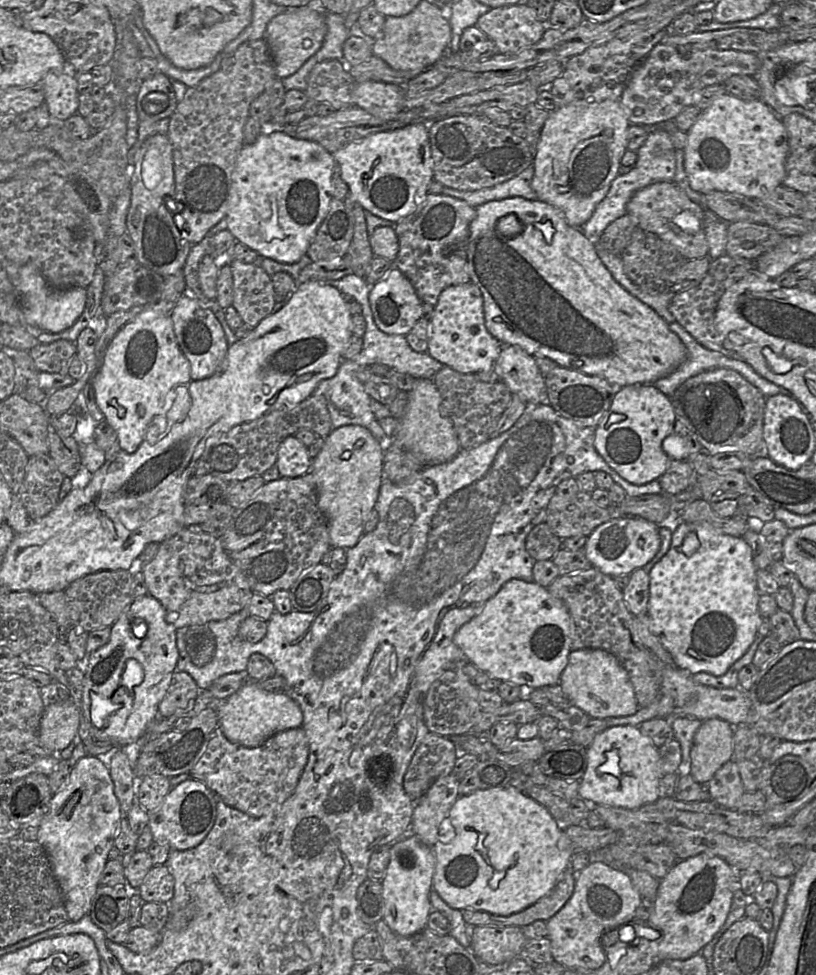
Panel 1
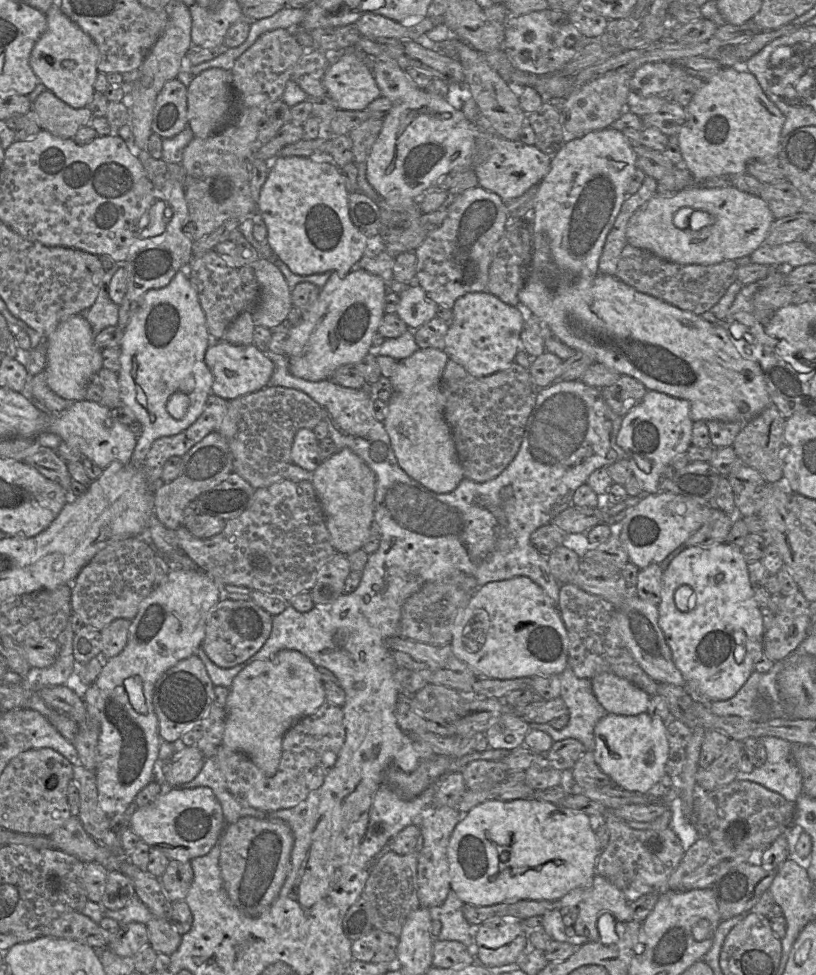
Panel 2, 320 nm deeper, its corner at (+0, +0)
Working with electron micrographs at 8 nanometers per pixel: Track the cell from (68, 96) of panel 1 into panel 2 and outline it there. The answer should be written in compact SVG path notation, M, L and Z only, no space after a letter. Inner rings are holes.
M58 2L46 12L47 28L35 43L30 66L47 90L72 108L87 107L95 93L99 50L93 39L66 16Z

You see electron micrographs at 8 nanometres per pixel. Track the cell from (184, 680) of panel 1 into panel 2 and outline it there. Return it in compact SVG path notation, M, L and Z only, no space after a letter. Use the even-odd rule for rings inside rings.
M193 654L169 668L156 682L153 696L161 741L174 742L208 715L214 703L214 685L202 660Z

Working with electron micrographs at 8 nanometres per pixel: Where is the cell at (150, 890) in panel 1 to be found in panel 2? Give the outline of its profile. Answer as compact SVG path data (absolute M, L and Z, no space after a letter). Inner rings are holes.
M169 860L165 872L159 879L171 902L184 900L194 879L190 861Z

